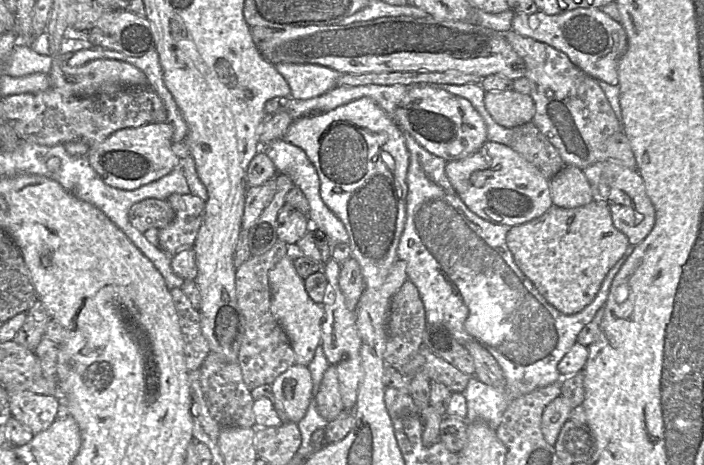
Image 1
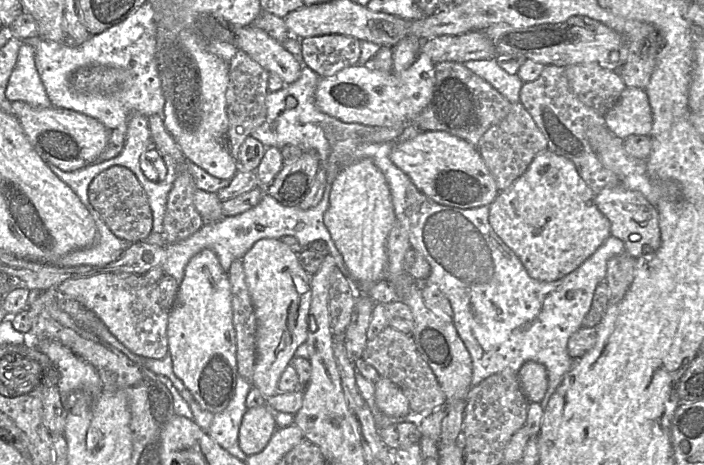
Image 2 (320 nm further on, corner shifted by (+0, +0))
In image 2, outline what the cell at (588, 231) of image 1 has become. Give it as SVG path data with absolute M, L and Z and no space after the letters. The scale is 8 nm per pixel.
M548 149L535 157L528 169L510 187L499 192L495 200L488 206L489 222L497 236L519 258L531 278L542 282L553 282L563 278L577 269L606 241L609 236L611 236L610 223L608 219L598 210L594 201L594 196L595 195L592 190L580 177L575 165L567 158Z

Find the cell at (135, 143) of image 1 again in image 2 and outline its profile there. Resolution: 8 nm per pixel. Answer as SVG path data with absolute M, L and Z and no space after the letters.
M22 101L11 104L30 144L46 162L64 171L75 171L97 162L108 143L108 129L95 118L55 106L34 108Z

